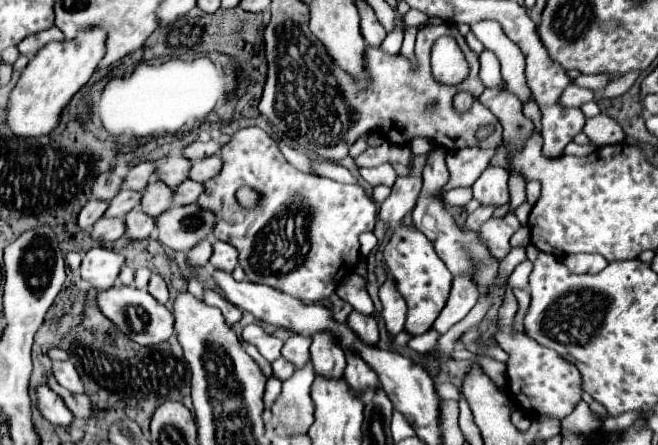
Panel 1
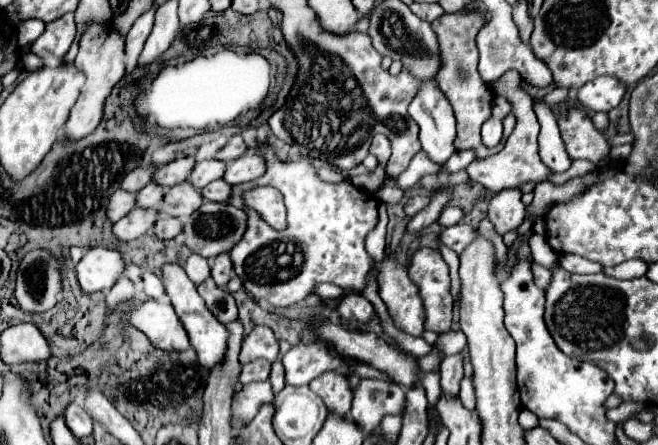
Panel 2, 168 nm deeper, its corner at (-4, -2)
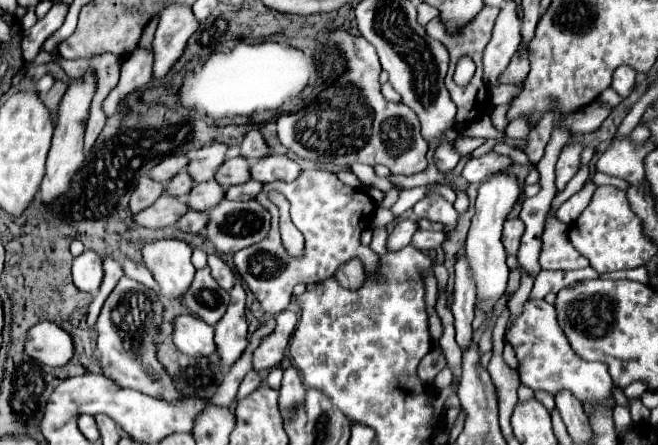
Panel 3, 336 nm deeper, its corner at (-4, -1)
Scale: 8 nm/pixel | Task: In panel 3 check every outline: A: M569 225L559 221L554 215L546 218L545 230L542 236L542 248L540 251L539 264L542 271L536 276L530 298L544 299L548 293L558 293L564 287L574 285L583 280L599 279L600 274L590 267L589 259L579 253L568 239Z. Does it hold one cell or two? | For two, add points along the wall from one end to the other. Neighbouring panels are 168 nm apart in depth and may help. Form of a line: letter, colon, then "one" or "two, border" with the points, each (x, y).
A: two, border (589, 266), (578, 269), (542, 269)

